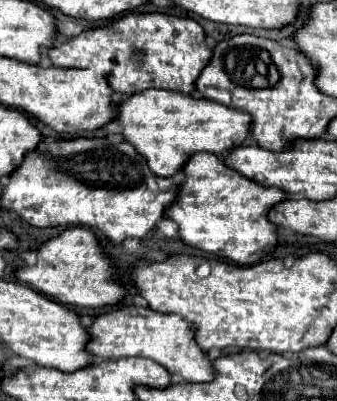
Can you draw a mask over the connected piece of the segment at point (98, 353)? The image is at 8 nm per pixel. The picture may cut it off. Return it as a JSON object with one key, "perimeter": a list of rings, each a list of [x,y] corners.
{"perimeter":[[[121,305],[109,313],[97,315],[87,329],[87,353],[95,359],[119,359],[119,357],[147,357],[163,365],[169,375],[185,381],[203,383],[213,379],[211,361],[197,347],[193,339],[193,327],[175,313],[159,313],[149,307]]]}

